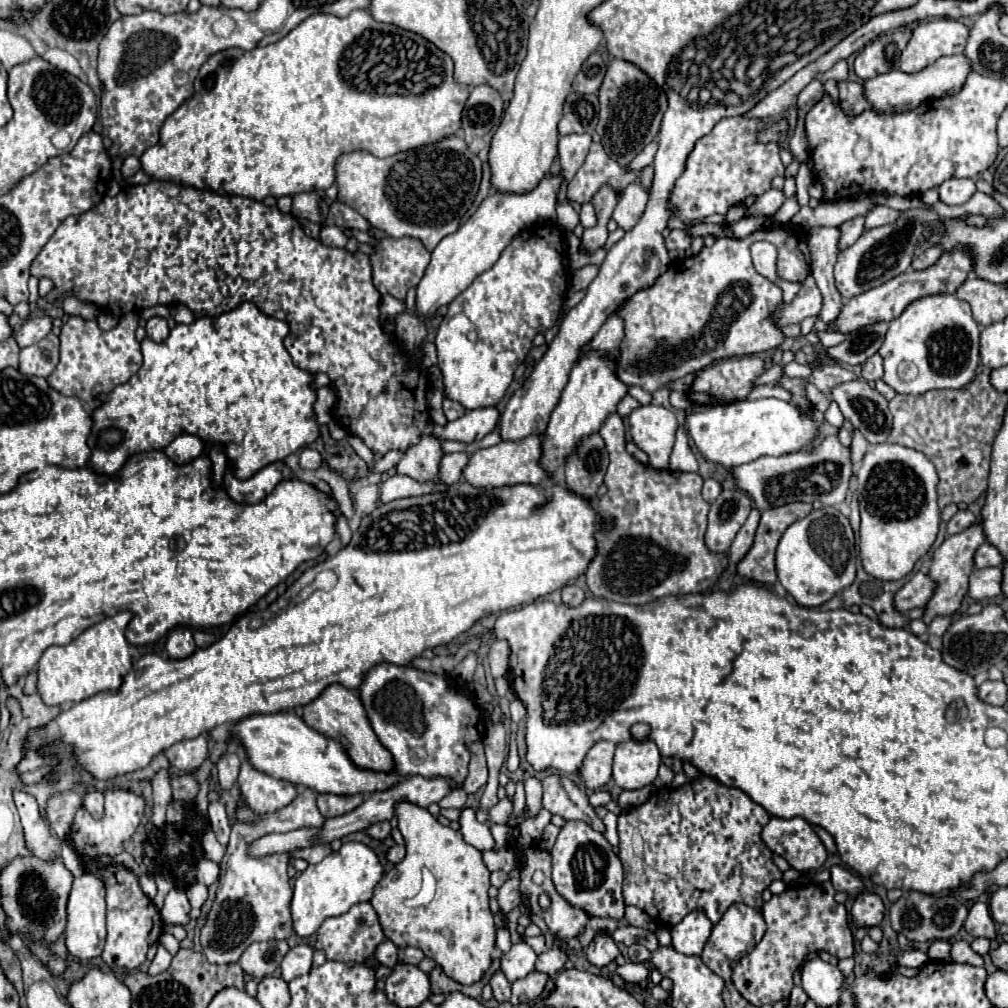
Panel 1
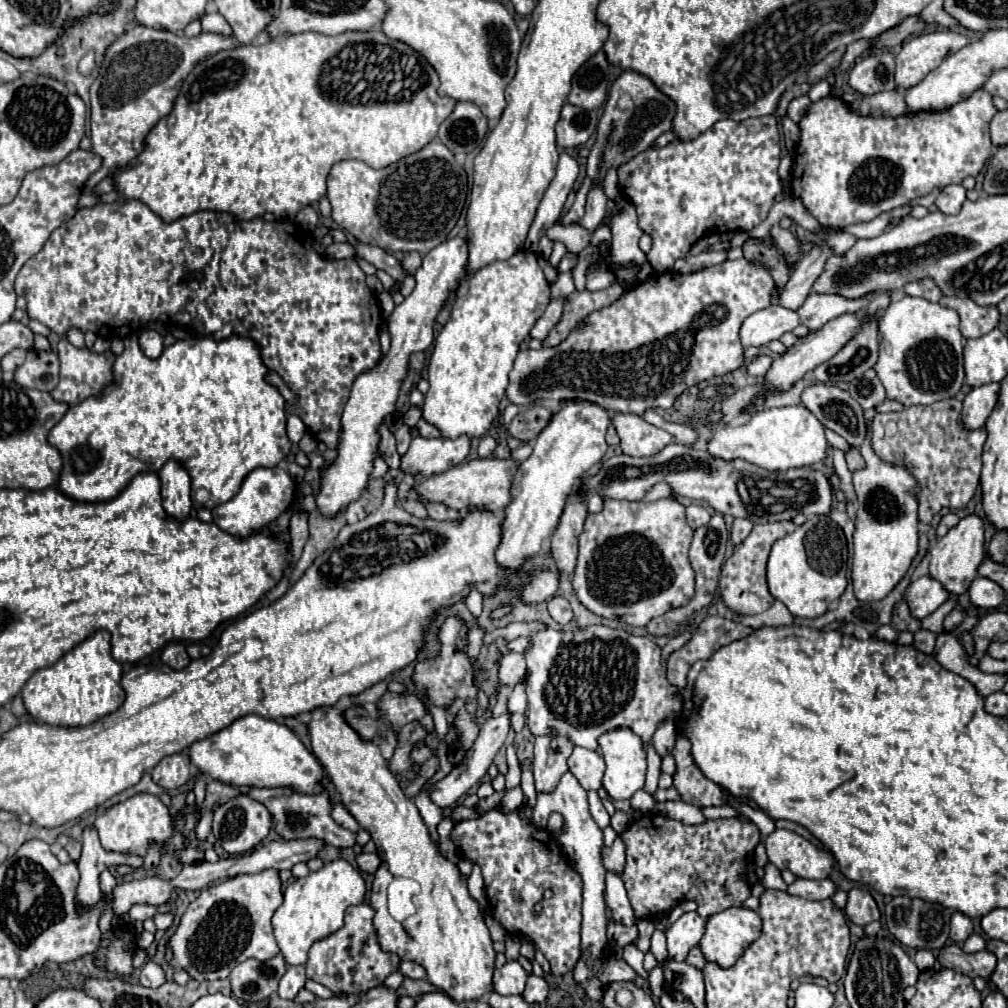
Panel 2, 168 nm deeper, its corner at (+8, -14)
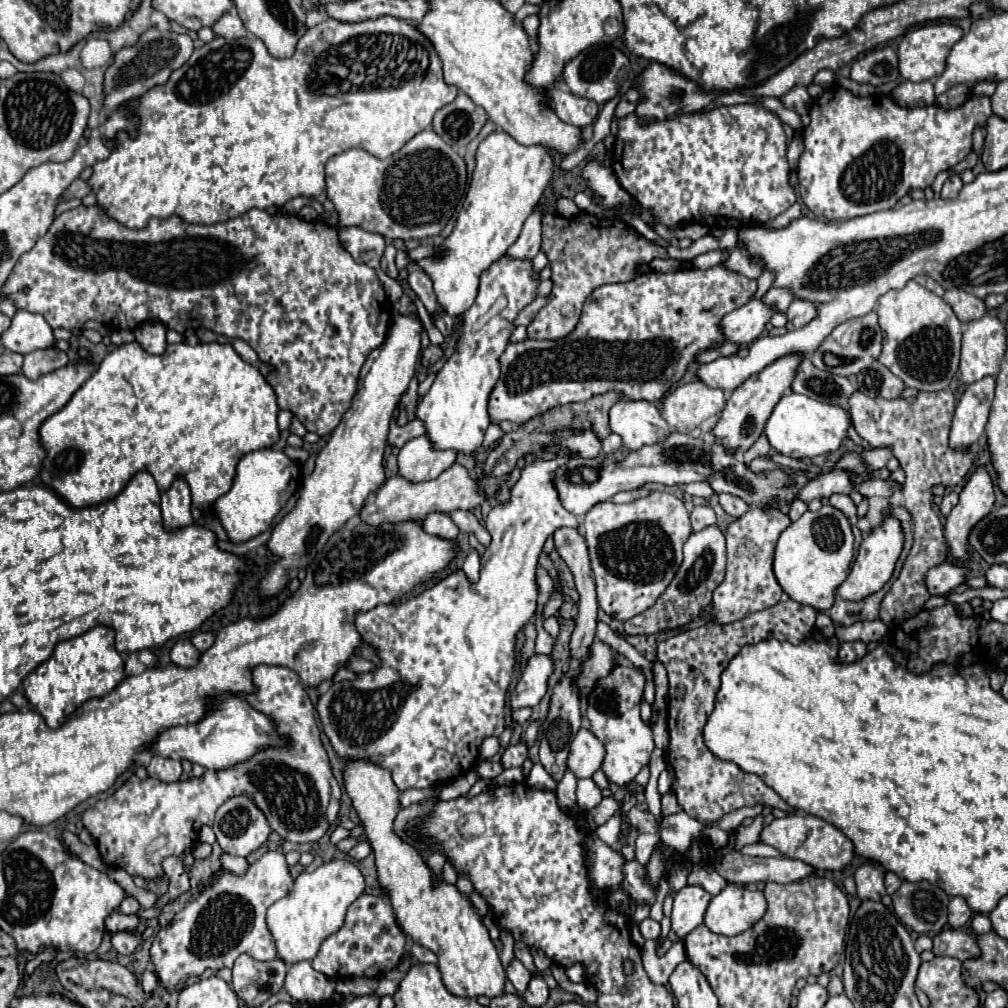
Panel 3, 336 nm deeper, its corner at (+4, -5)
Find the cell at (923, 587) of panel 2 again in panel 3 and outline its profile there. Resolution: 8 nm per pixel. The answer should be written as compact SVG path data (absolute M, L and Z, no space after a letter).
M938 564L934 568L928 570L926 574L926 588L932 596L940 596L940 594L948 594L952 592L956 586L960 586L964 582L968 568L958 566L958 564Z

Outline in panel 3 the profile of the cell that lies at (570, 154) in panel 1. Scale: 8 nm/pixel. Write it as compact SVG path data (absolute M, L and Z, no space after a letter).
M536 206L534 212L528 216L524 222L520 238L508 248L508 256L512 258L534 258L540 250L542 242L542 216L544 216L544 206Z

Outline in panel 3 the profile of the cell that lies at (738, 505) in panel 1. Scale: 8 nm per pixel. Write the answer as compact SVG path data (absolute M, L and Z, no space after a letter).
M714 524L700 532L694 532L684 544L684 562L672 580L672 586L656 600L652 608L624 622L626 634L656 634L662 630L676 630L700 616L700 612L712 602L712 592L724 580L726 568L726 538L724 532Z

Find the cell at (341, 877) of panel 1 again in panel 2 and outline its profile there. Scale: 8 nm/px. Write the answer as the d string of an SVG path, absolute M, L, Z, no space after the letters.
M344 859L326 863L322 869L294 879L284 891L284 903L272 917L274 937L280 953L286 957L286 965L304 965L308 961L308 949L314 941L320 941L342 927L344 911L350 905L360 905L366 895L366 885L360 873Z

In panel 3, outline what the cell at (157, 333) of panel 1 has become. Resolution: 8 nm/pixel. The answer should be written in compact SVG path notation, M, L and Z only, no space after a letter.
M144 322L136 330L136 342L150 354L162 354L166 350L166 326L160 322Z

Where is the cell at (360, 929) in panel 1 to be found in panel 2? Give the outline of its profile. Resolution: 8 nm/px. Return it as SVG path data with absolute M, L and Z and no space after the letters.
M360 903L346 909L344 927L330 935L328 939L316 941L310 947L308 963L306 963L306 977L328 987L332 993L366 993L372 987L382 985L382 981L398 971L400 957L396 953L388 953L380 947L376 929L372 925L374 909L368 903Z

